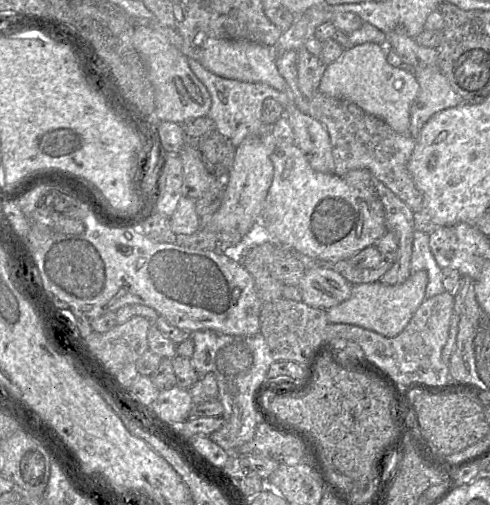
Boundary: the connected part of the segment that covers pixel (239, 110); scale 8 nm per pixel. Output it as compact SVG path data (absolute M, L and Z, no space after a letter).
M188 59L188 63L192 72L204 84L204 86L206 87L206 89L208 90L211 96L211 107L207 116L215 122L216 130L220 132L222 135L229 138L235 147L241 144L241 142L248 136L259 136L262 133L267 132L269 130L270 126L264 125L263 122L261 121L262 102L266 98L273 98L279 101L284 107L284 113L285 113L285 106L287 105L287 96L283 94L281 91L278 91L277 89L264 83L243 82L239 80L220 77L212 73L208 69L206 69L196 59Z

